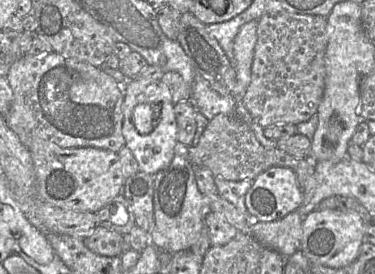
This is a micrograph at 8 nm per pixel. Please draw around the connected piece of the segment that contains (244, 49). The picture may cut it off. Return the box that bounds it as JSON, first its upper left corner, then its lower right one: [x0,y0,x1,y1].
[234,20,258,98]

